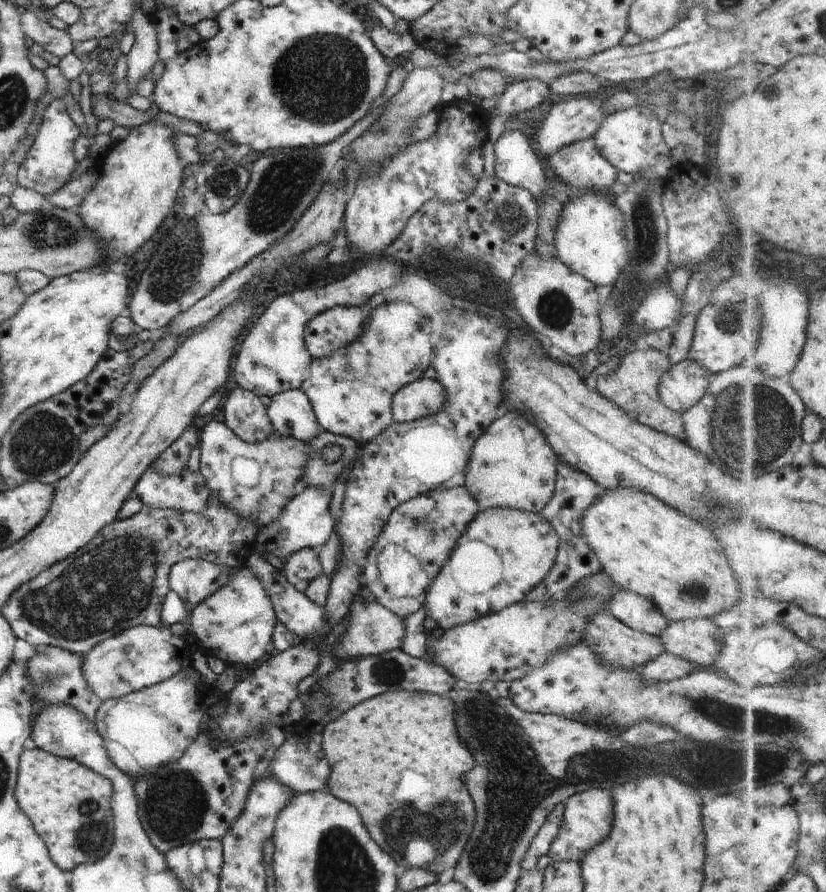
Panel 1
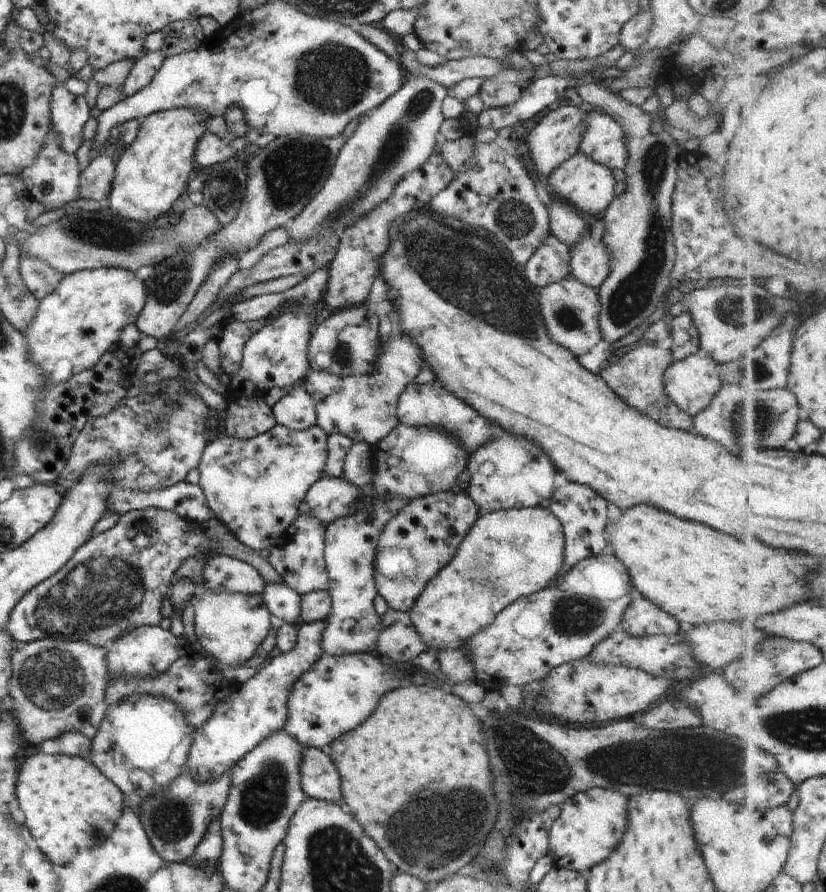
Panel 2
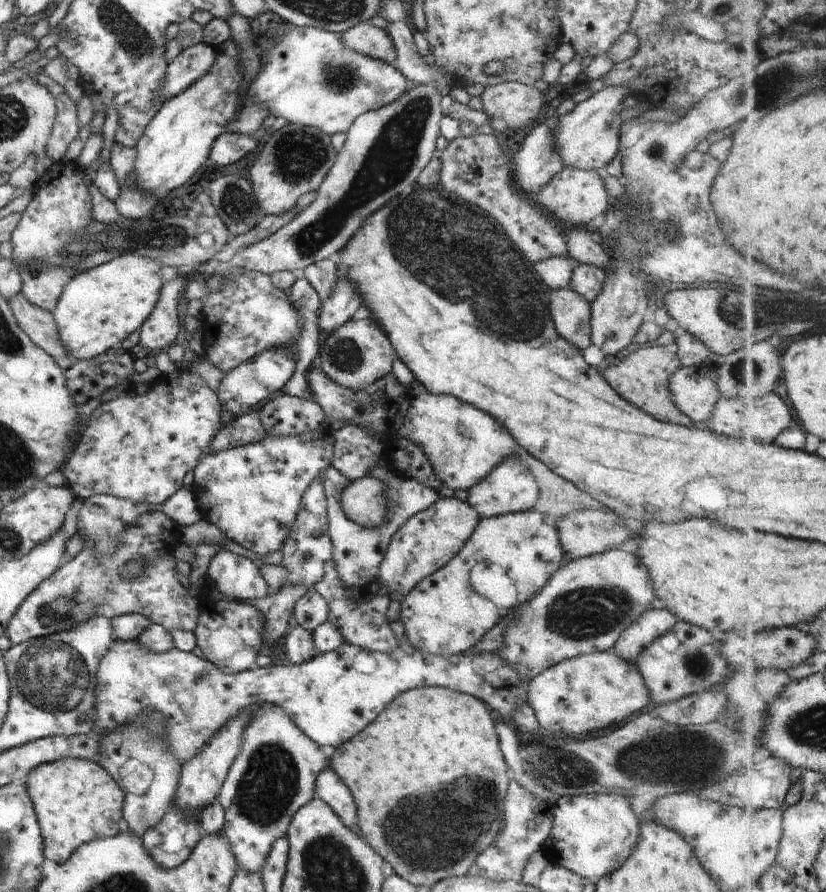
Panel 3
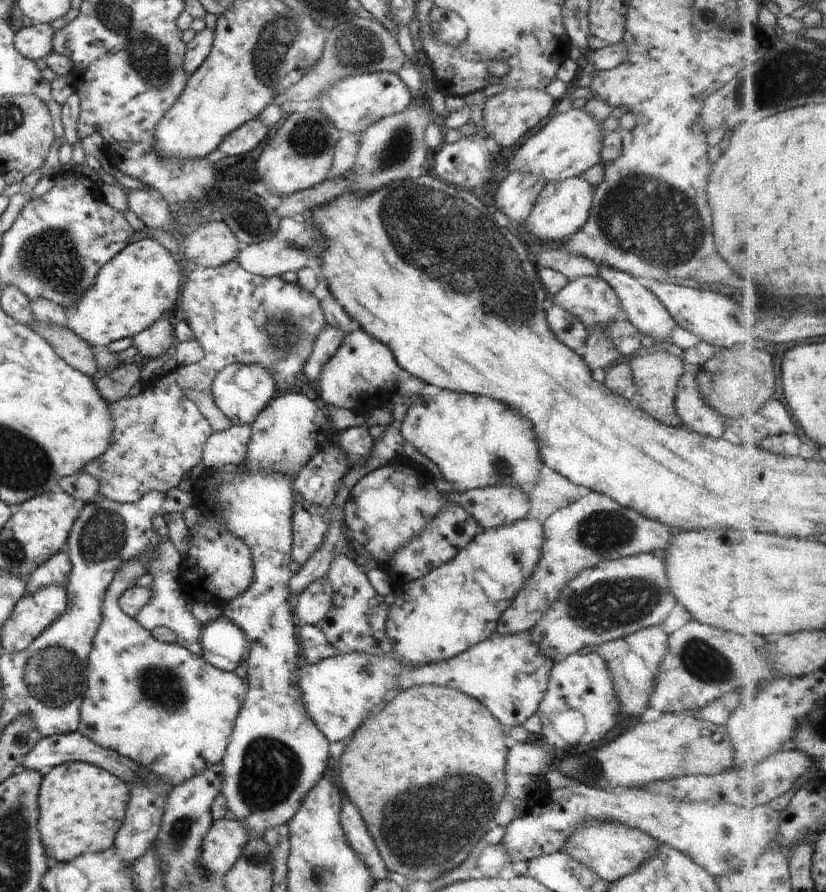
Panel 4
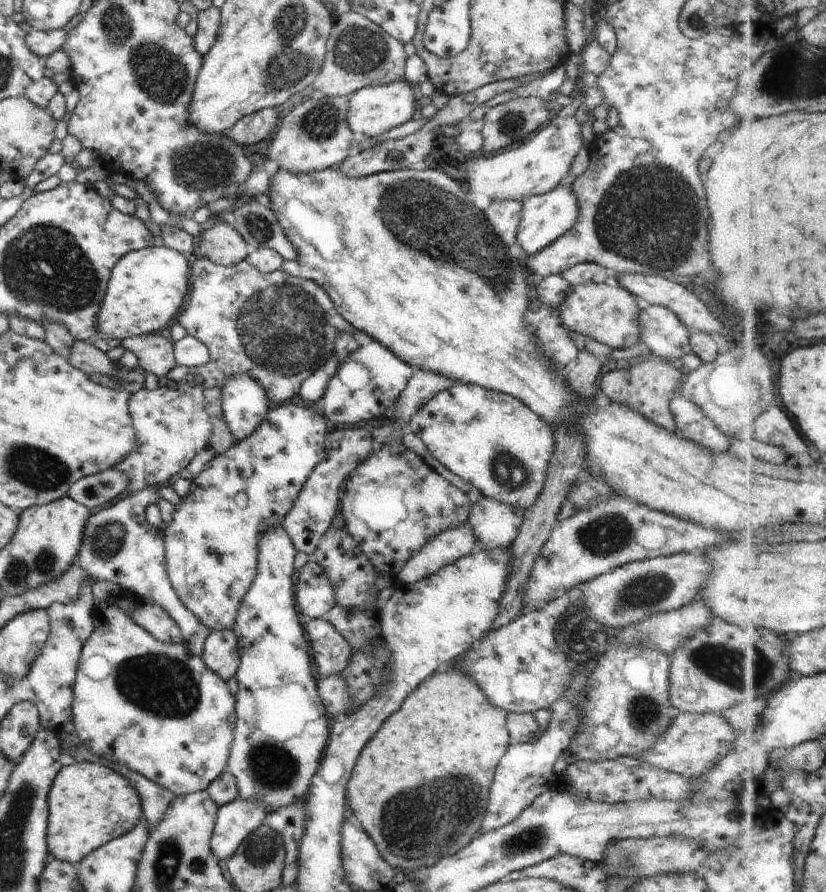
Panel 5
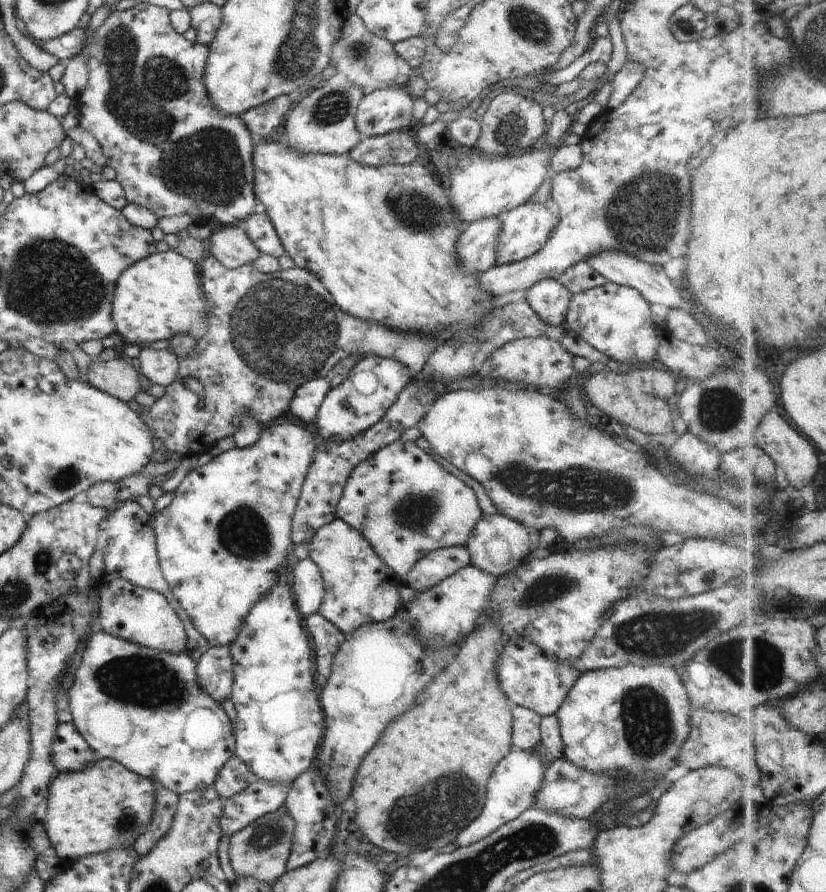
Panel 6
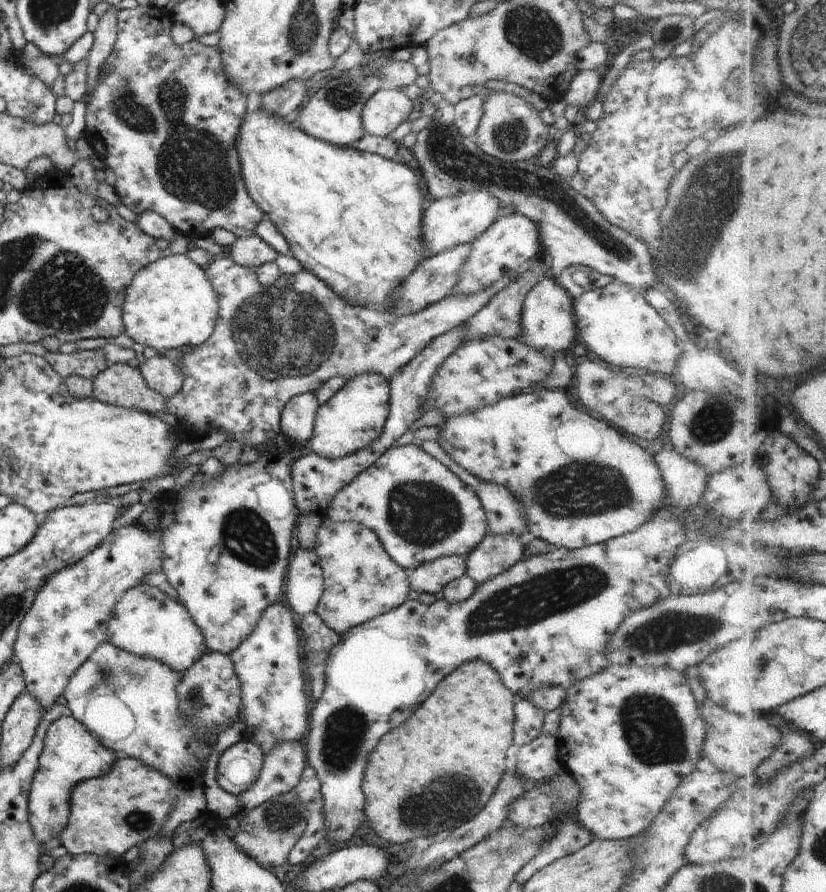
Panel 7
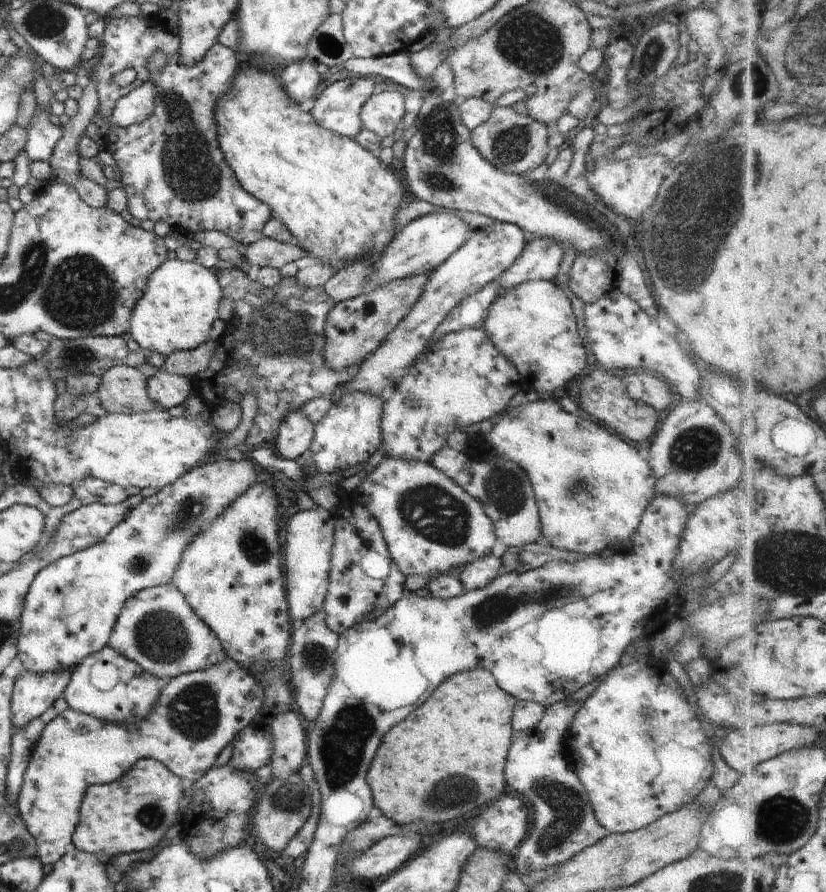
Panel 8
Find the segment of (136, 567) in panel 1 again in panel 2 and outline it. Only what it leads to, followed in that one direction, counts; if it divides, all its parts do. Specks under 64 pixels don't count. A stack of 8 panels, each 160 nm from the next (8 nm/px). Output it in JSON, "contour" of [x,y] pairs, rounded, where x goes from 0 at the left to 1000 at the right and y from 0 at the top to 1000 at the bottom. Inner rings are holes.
{"contour":[[[183,567],[145,577],[136,592],[96,612],[68,643],[35,661],[15,683],[5,706],[24,723],[70,713],[123,724],[137,720],[157,701],[192,701],[206,672],[206,650],[229,623],[246,621],[252,627],[251,608],[242,587],[220,581],[211,571]]]}

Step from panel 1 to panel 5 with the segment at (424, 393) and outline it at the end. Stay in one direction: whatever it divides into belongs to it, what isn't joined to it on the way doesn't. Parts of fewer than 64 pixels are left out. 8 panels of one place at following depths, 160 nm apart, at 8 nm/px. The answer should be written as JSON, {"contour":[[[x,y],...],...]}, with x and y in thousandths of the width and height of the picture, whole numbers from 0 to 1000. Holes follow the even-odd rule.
{"contour":[[[551,430],[545,437],[527,442],[495,471],[490,483],[506,489],[535,522],[573,543],[586,557],[633,573],[639,572],[656,552],[672,503],[671,484],[666,482],[666,478],[639,455],[632,455],[630,448],[564,430]]]}

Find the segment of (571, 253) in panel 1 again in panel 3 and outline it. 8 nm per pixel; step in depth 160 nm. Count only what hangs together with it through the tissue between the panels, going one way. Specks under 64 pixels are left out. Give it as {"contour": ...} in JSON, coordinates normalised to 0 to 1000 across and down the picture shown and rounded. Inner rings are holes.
{"contour":[[[707,295],[697,296],[689,323],[717,341],[729,327],[734,306],[724,299]]]}

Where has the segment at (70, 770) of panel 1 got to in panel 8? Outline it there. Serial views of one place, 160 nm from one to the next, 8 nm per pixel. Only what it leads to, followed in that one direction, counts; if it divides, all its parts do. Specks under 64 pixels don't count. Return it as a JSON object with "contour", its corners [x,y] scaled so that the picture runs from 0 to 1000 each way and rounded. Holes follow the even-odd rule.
{"contour":[[[186,851],[168,852],[142,876],[104,885],[96,922],[88,935],[94,954],[137,964],[142,957],[185,953],[209,927],[226,879]]]}

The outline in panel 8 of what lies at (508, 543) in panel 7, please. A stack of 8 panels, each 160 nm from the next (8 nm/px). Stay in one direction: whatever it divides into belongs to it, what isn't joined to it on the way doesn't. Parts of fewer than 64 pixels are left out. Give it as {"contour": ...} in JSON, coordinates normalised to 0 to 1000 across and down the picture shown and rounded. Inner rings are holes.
{"contour":[[[596,621],[585,623],[561,635],[553,648],[559,654],[562,665],[582,660],[593,651],[597,651],[604,646],[607,635],[607,628]]]}

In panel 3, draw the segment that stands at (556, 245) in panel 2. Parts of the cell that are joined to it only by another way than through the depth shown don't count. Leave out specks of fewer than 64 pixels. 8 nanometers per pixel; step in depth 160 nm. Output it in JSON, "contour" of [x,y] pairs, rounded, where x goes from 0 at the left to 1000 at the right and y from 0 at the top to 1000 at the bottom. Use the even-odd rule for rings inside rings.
{"contour":[[[666,288],[642,298],[661,324],[674,326],[689,323],[696,297],[697,294],[690,289]]]}

